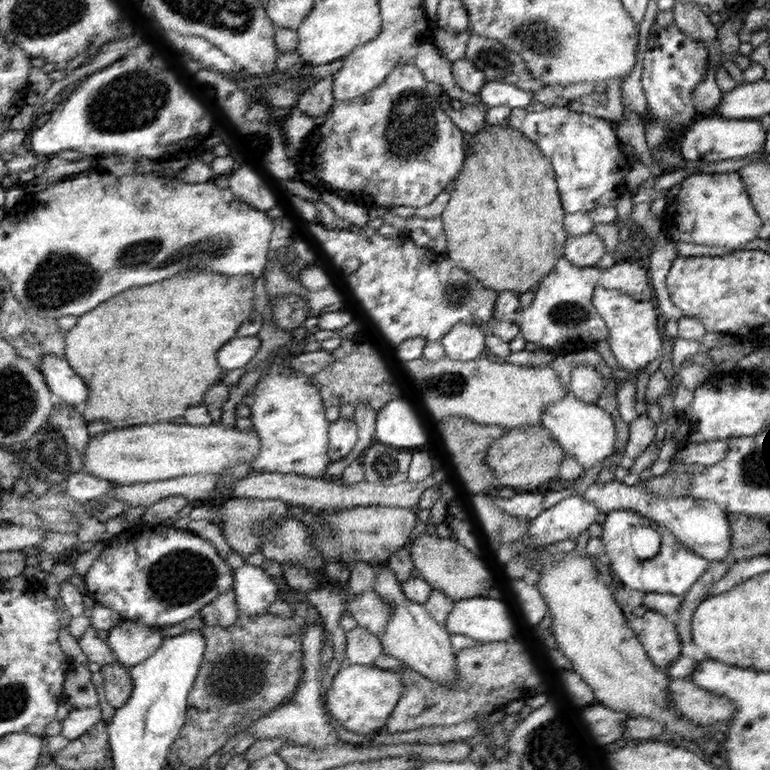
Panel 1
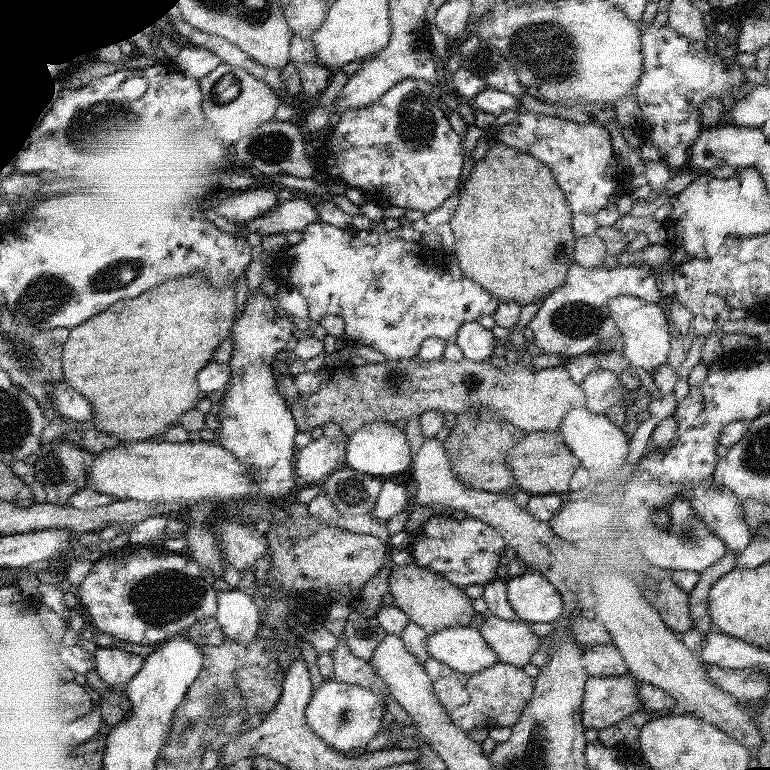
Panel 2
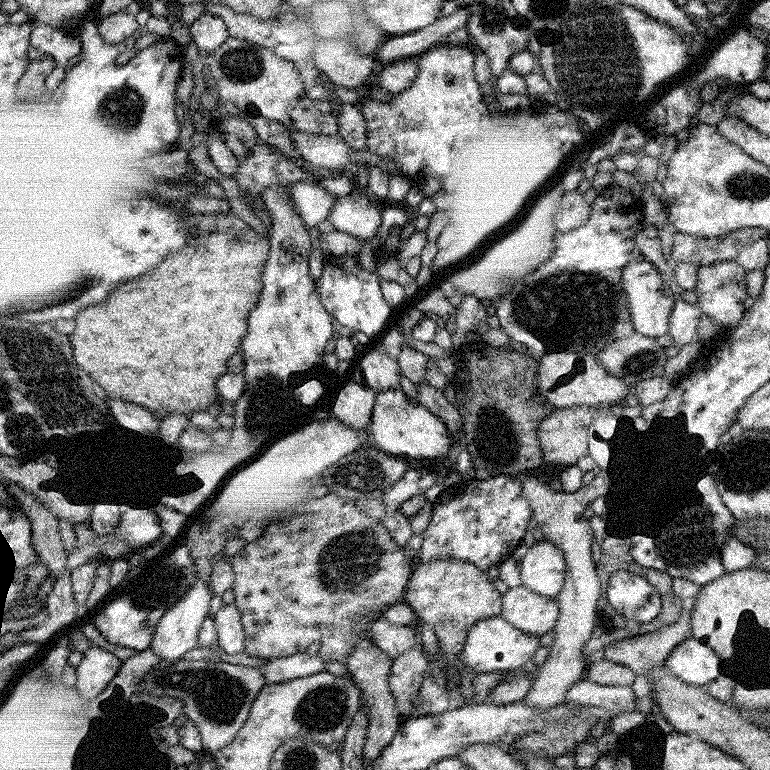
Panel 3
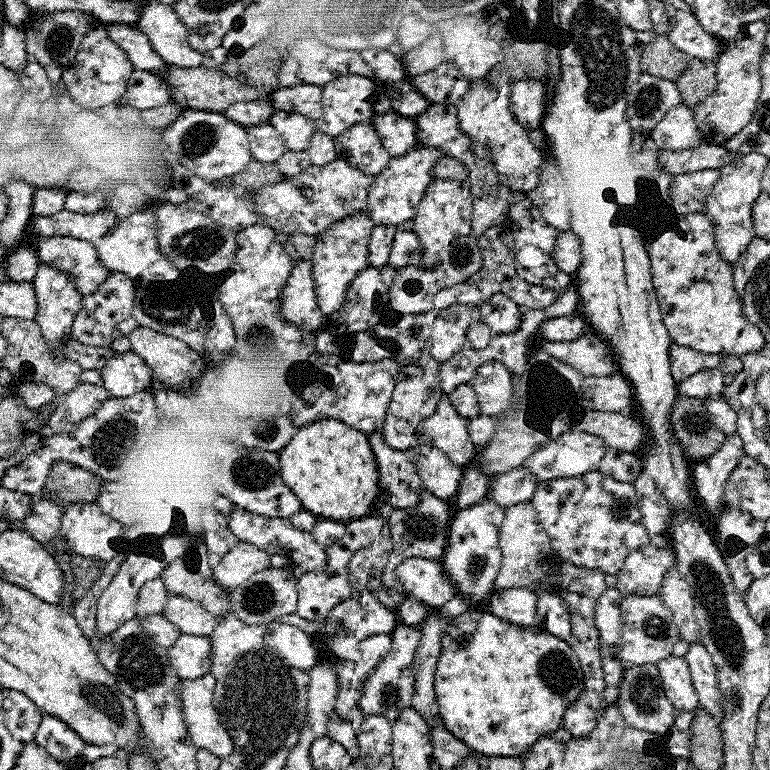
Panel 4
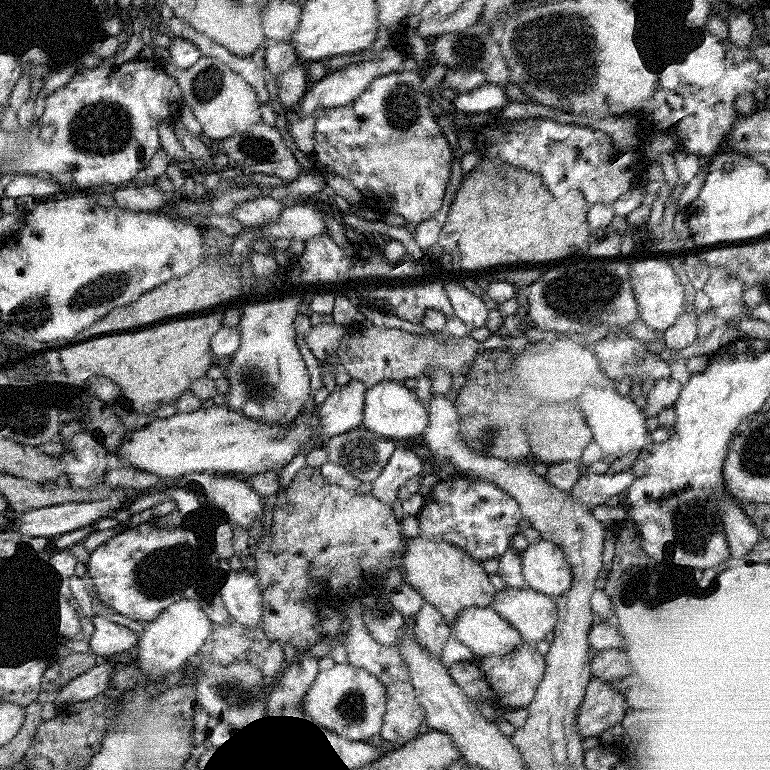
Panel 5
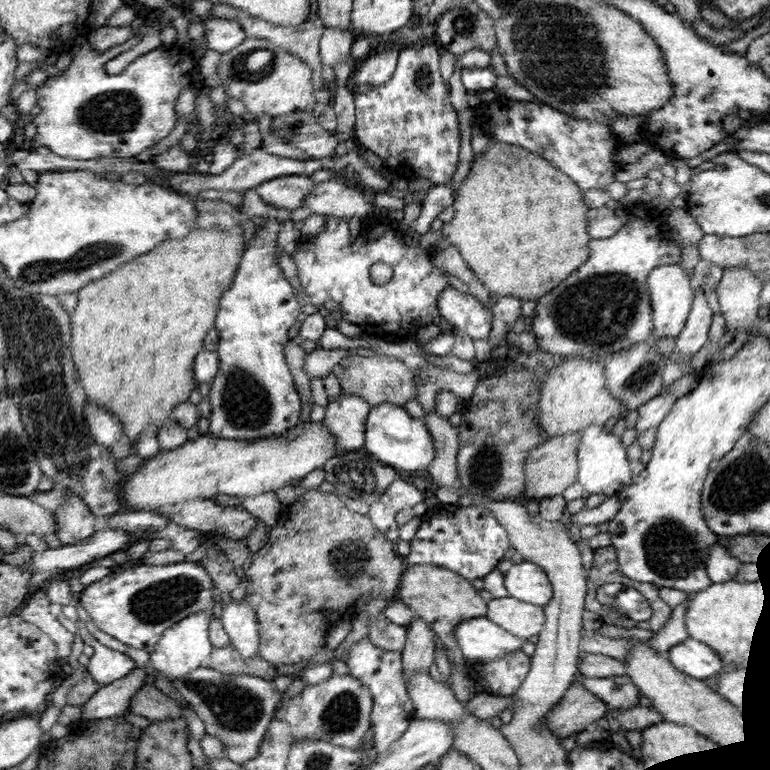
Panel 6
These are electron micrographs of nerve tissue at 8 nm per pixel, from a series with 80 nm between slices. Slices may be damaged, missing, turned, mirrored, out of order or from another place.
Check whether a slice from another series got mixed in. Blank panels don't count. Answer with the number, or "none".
4

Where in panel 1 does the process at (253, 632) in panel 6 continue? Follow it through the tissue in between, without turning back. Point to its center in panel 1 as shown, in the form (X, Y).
(255, 592)

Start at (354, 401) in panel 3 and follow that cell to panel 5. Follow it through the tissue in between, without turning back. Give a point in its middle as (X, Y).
(344, 409)

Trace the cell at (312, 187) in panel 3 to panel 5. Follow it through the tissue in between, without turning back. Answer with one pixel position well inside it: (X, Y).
(266, 210)

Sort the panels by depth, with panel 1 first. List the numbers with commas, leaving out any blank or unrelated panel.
1, 2, 5, 6, 3

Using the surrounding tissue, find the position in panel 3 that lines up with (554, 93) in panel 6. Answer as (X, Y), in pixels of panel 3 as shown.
(585, 98)

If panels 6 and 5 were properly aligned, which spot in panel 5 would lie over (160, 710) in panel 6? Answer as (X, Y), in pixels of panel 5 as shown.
(155, 691)

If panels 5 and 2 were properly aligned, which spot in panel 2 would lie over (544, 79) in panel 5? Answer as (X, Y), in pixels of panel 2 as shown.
(541, 82)

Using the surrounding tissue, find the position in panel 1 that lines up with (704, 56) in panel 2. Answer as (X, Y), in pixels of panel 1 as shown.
(706, 45)

